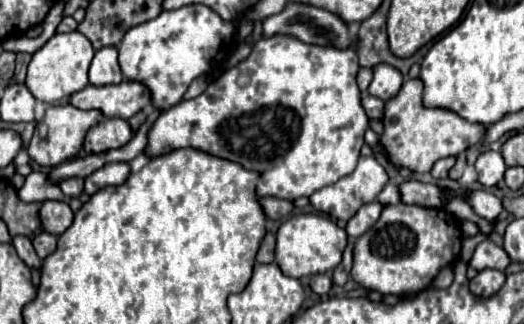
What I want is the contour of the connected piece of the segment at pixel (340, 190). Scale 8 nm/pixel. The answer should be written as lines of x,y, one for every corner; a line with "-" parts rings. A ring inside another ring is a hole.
370,155
370,157
360,157
356,169
354,169
350,175
338,179
336,183
332,183
332,185
328,185
328,187
322,187
322,189
314,191
314,193
308,197
308,201
310,201
310,205
312,205
316,211
326,213
326,215
330,215
332,219
344,219
344,221
348,221
352,215
356,215
356,211
358,211
362,205
374,201
376,195
384,189
386,183
388,183
388,175
386,175
384,167
382,167
372,155

